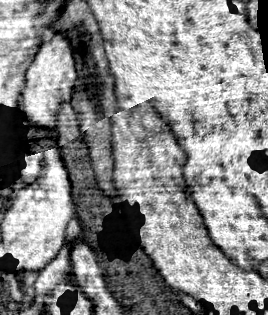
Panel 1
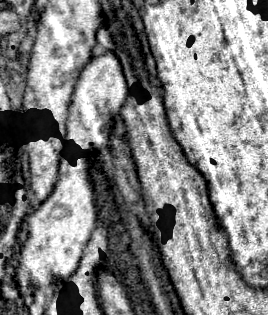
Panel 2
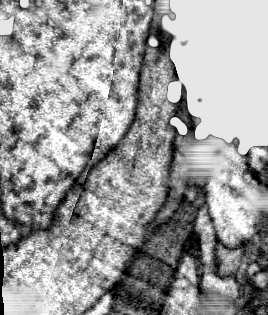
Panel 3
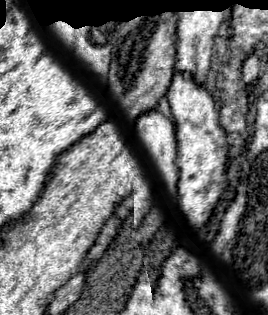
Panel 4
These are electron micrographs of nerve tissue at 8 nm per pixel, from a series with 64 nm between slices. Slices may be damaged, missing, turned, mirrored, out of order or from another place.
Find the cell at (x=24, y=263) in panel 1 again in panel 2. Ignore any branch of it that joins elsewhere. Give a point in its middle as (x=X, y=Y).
(x=59, y=229)

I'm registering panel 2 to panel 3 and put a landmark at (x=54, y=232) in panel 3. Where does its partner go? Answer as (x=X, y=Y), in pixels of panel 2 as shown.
(x=246, y=283)

